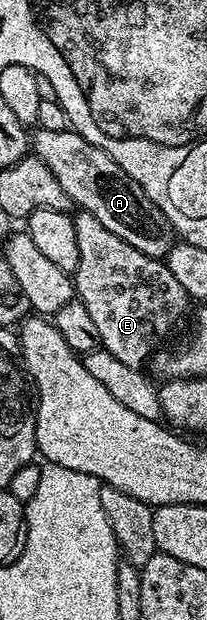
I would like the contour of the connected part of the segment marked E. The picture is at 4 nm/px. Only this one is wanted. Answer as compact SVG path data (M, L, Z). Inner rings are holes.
M79 211L74 214L74 219L79 256L73 274L75 297L85 303L93 324L97 326L100 346L107 349L109 355L121 359L121 363L139 369L154 355L155 348L174 331L175 324L186 315L189 298L185 287L177 283L177 275L169 271L166 260L145 255L137 251L137 247L125 243L125 239L117 239L117 235L113 235L113 231L109 231L109 227L101 224L93 214Z

